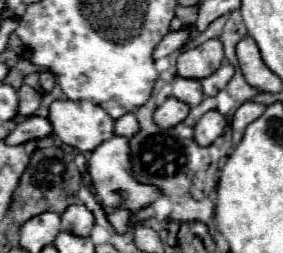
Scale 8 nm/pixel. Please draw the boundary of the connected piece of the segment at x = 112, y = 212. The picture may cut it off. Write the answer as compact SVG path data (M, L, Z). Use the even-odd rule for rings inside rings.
M116 135L116 137L104 141L102 145L98 145L88 157L88 175L92 181L92 185L90 185L92 193L94 193L96 201L102 205L102 209L116 233L126 233L128 225L130 225L130 217L134 213L148 207L158 197L164 197L162 191L158 191L158 187L140 183L134 179L134 175L130 171L130 145L128 145L126 137Z

